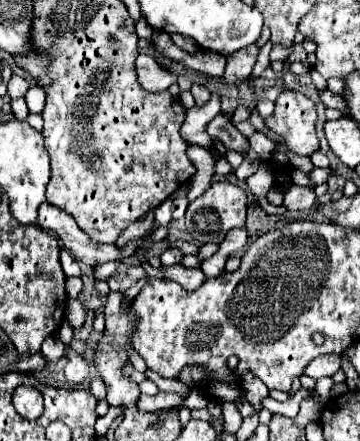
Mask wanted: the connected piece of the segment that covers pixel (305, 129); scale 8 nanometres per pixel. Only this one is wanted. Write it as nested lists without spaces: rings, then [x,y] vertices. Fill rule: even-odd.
[[[283,90],[279,94],[279,98],[275,100],[275,110],[273,110],[273,114],[269,118],[265,119],[265,125],[283,138],[283,146],[277,146],[275,152],[273,152],[273,156],[271,156],[271,162],[279,164],[277,170],[279,170],[281,176],[285,176],[287,166],[289,166],[287,156],[285,156],[287,148],[293,150],[299,156],[311,156],[315,150],[319,150],[315,122],[317,122],[317,108],[315,108],[315,104],[313,104],[311,98],[303,96],[301,92],[291,92],[291,90]]]

